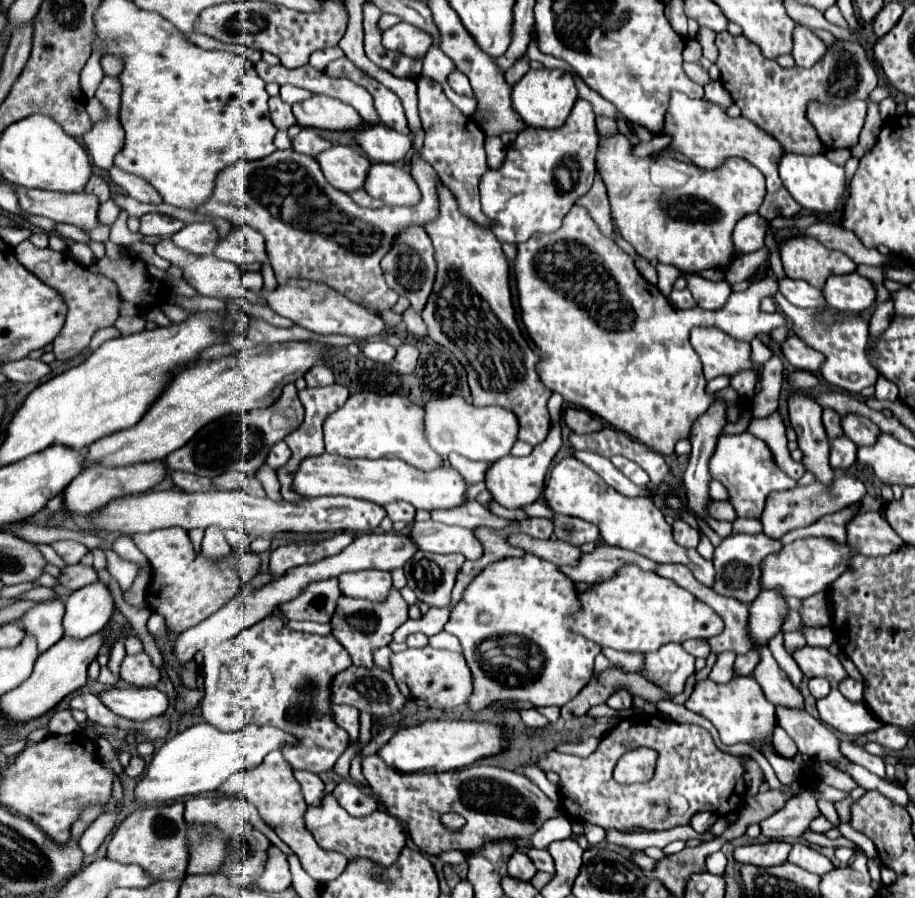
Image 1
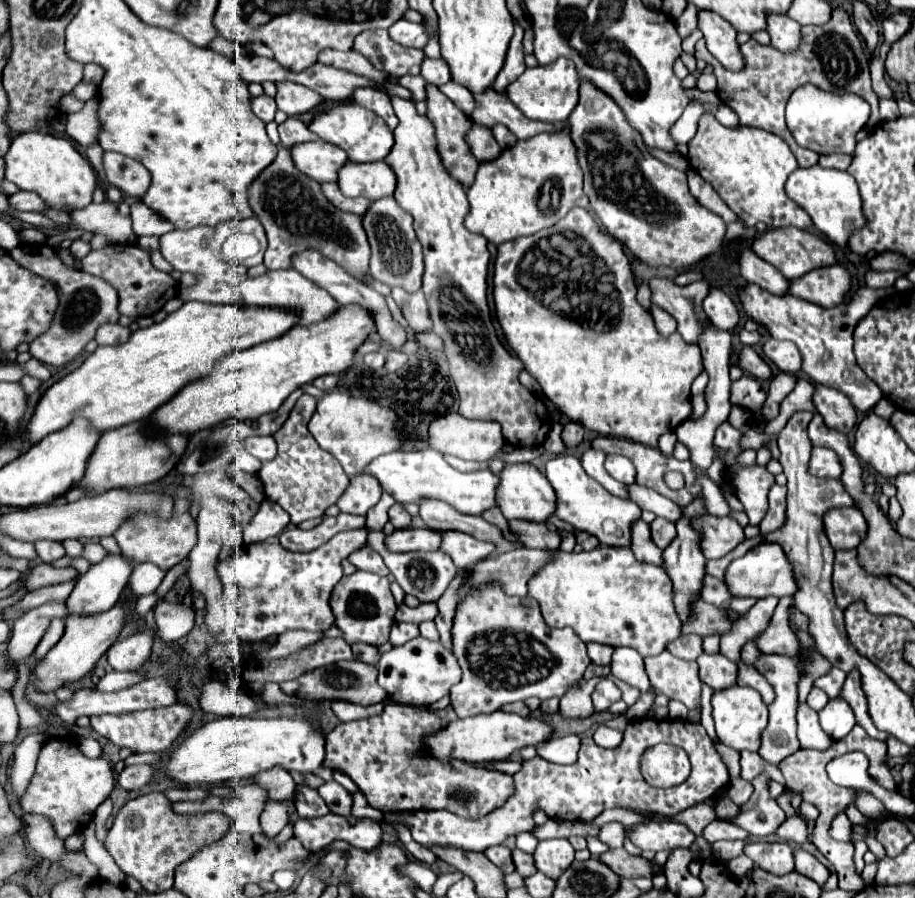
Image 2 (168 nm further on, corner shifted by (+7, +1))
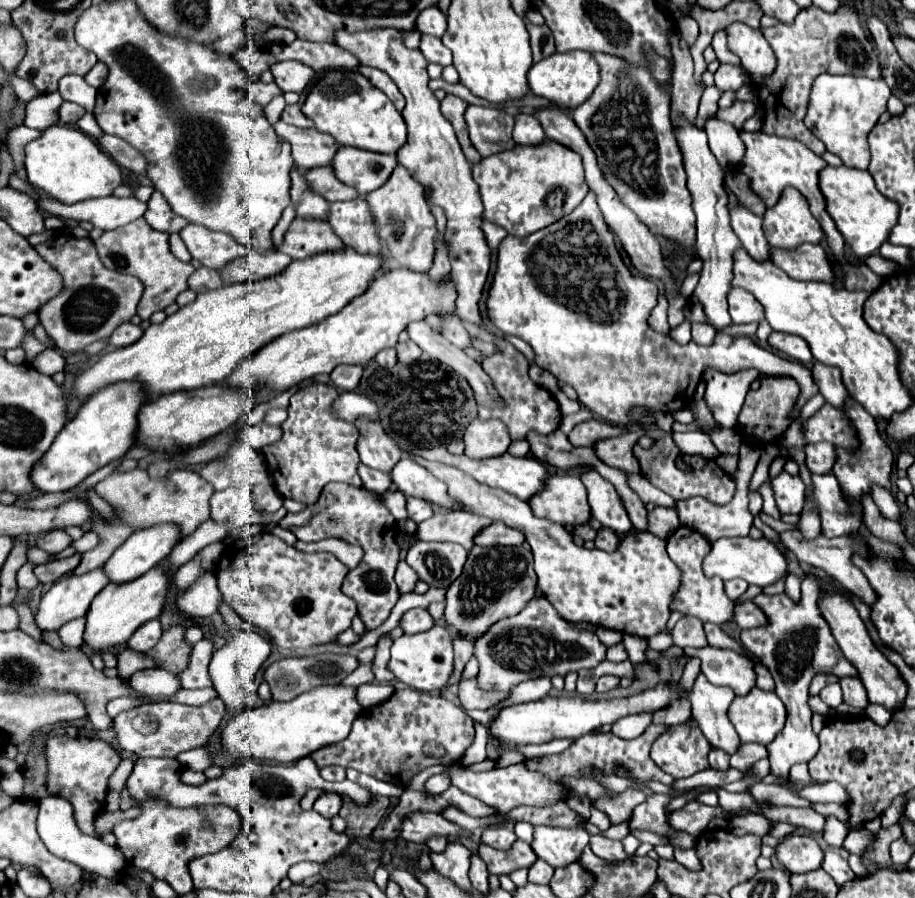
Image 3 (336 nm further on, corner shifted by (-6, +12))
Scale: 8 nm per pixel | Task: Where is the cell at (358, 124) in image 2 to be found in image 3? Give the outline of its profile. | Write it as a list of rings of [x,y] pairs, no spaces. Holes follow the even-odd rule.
[[[357,70],[323,72],[311,86],[301,108],[303,114],[315,122],[315,128],[319,132],[333,136],[335,142],[341,146],[393,154],[407,140],[407,126],[403,122],[403,116],[395,110],[391,100],[379,88],[375,88]]]

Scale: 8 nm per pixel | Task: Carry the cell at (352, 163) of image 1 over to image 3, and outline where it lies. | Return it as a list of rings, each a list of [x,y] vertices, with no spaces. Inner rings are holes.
[[[279,120],[273,124],[273,130],[275,134],[279,134],[281,140],[287,140],[291,144],[291,156],[295,168],[299,170],[329,166],[339,148],[329,134],[321,134],[315,128],[303,130],[291,124],[283,124],[283,120]]]

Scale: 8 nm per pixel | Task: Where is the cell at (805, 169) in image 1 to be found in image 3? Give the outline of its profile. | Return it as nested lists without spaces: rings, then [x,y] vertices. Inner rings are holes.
[[[827,166],[819,174],[819,184],[827,200],[827,212],[835,220],[837,230],[843,234],[851,250],[859,258],[865,258],[877,252],[881,244],[887,242],[887,236],[891,234],[895,220],[899,218],[899,206],[887,200],[881,192],[877,192],[875,182],[867,170],[855,170],[847,166],[839,166],[839,168]]]

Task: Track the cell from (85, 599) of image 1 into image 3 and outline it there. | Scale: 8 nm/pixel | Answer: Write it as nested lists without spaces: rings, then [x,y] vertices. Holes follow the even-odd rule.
[[[155,524],[151,528],[135,530],[113,552],[113,556],[107,560],[105,572],[107,572],[107,576],[109,576],[111,582],[129,582],[129,580],[135,580],[141,574],[149,572],[153,566],[157,566],[161,560],[165,560],[171,554],[171,550],[175,548],[175,544],[179,544],[179,540],[181,540],[181,532],[179,532],[179,526],[175,526],[175,524]]]

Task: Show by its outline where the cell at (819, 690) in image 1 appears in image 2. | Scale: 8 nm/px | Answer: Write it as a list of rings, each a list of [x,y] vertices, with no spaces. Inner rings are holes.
[[[812,687],[810,695],[808,695],[808,705],[814,709],[814,711],[820,711],[828,701],[828,695],[824,691],[818,691],[818,687]]]

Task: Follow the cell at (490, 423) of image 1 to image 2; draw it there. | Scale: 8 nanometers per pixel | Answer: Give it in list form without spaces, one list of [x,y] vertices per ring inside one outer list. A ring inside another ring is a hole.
[[[448,411],[430,423],[428,443],[432,449],[436,449],[444,455],[454,455],[454,457],[460,457],[466,461],[488,461],[496,455],[498,449],[502,449],[504,437],[502,437],[502,427],[498,423],[466,419],[458,411]]]

